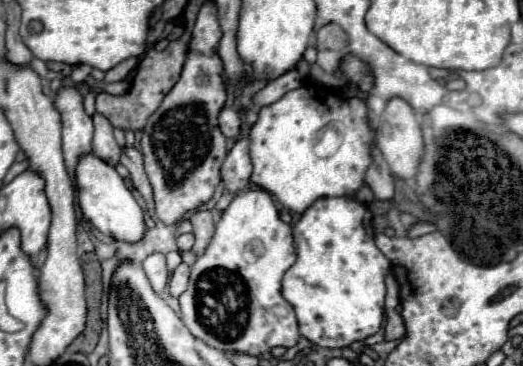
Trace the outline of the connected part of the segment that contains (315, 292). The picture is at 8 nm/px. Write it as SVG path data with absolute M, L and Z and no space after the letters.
M350 196L320 198L300 216L292 228L292 234L296 262L284 274L282 296L296 312L300 334L320 348L346 348L356 340L366 340L368 336L376 334L384 320L384 276L390 270L390 262L374 244L372 214L368 206Z

